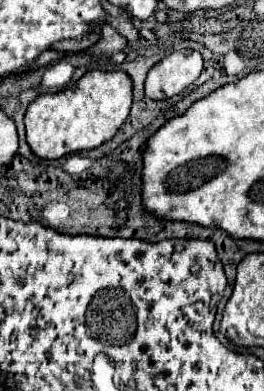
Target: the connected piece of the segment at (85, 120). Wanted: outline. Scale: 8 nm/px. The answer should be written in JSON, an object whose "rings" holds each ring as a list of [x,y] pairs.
{"rings":[[[86,72],[76,86],[36,98],[24,116],[26,140],[38,158],[56,160],[80,150],[92,150],[114,138],[132,108],[132,80],[126,72]]]}

